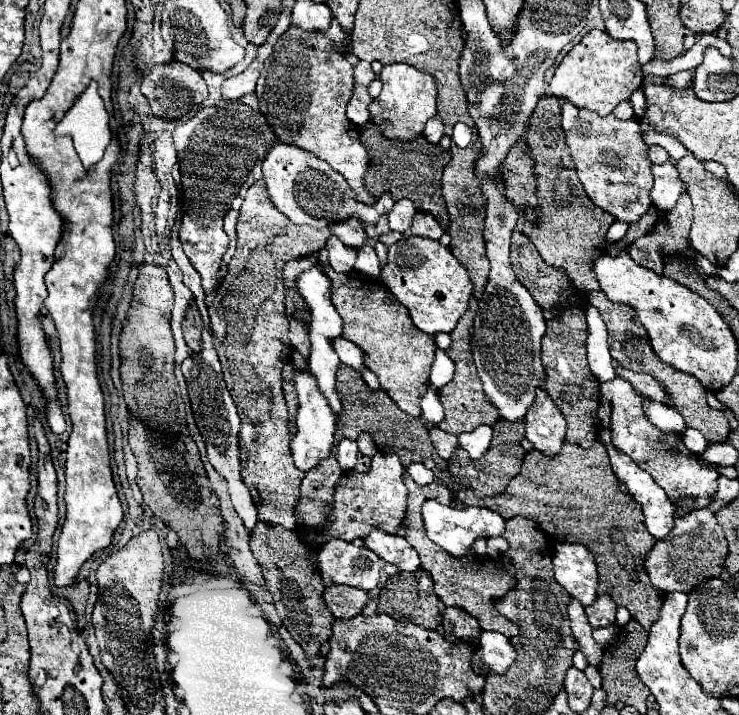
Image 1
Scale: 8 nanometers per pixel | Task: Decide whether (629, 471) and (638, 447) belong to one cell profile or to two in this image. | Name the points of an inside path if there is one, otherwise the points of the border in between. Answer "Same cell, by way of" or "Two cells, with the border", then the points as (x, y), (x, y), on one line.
Two cells, with the border (611, 428), (614, 445), (620, 451), (629, 455), (644, 471), (650, 473), (652, 479), (664, 489), (667, 496), (673, 502)

